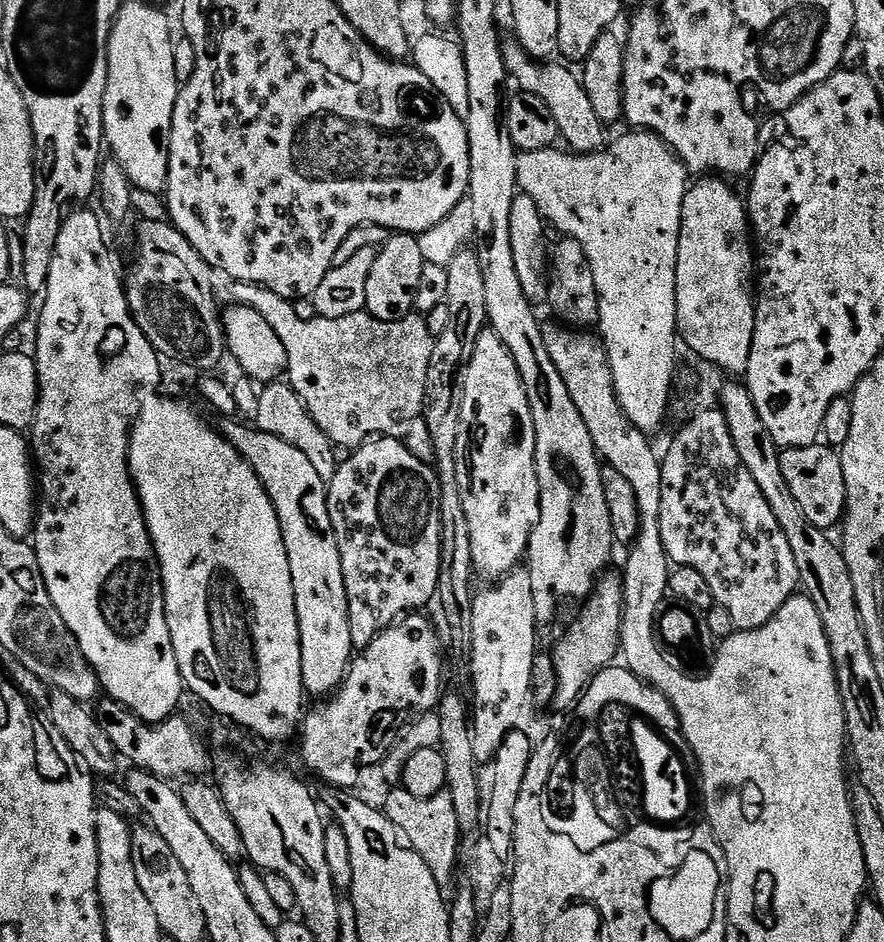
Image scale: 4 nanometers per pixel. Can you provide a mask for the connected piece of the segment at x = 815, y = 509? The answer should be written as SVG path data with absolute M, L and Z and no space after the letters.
M817 442L809 448L786 448L778 457L781 476L791 501L814 528L828 530L835 520L837 523L843 517L846 497L840 457L833 449L831 452L830 449L823 448L822 444Z

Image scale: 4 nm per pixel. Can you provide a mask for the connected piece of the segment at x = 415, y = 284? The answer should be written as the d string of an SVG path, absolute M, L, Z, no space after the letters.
M392 234L377 251L376 261L366 278L365 309L382 322L398 322L413 315L414 302L421 291L420 279L424 276L426 263L419 250L417 237L412 234Z

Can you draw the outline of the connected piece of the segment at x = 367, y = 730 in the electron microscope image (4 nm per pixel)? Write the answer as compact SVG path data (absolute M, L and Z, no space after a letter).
M409 614L378 634L374 642L363 648L348 665L348 673L344 675L339 688L323 702L317 703L320 705L312 713L309 711L303 717L298 728L298 741L305 766L314 775L321 776L320 780L325 785L355 789L355 784L360 780L360 771L380 766L393 744L397 743L401 732L417 718L427 717L439 705L442 699L440 683L444 680L444 660L446 656L442 651L441 637L438 632L436 636L431 622L424 614Z

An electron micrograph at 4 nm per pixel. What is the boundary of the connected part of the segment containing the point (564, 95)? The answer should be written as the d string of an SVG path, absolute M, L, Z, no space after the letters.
M512 42L508 48L503 49L504 67L508 69L509 77L516 79L517 89L520 92L534 94L534 98L542 98L546 102L546 110L554 114L554 122L560 131L559 139L565 140L569 144L571 151L576 154L587 154L589 152L599 152L605 147L604 140L605 125L601 124L597 115L594 114L590 100L586 98L581 77L571 72L571 67L563 63L544 63L539 59L533 59L524 52L518 43Z

